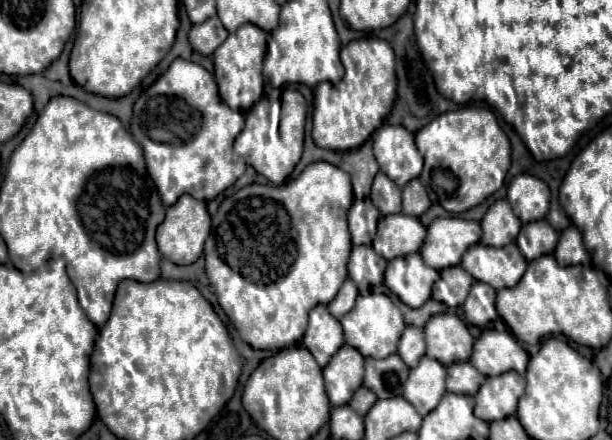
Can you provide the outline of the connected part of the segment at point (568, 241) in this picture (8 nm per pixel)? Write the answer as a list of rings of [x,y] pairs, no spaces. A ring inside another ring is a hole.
[[[568,226],[566,230],[562,230],[560,234],[560,242],[554,250],[554,258],[558,260],[560,266],[572,266],[572,264],[584,264],[590,260],[584,242],[582,242],[582,234],[576,226]]]

